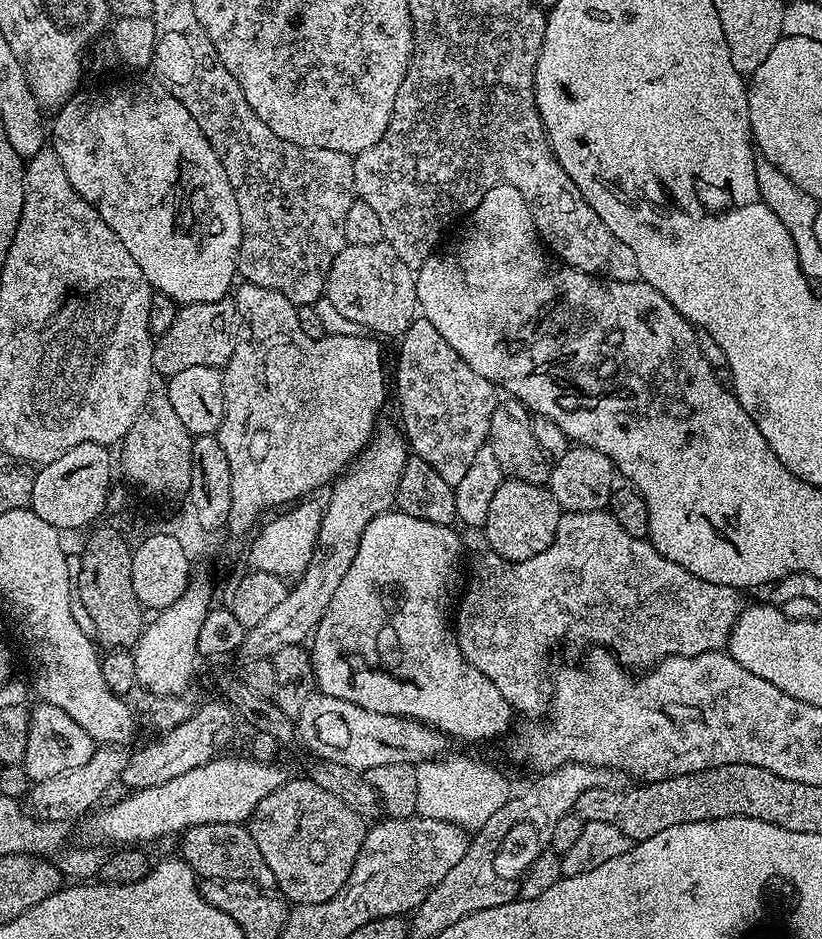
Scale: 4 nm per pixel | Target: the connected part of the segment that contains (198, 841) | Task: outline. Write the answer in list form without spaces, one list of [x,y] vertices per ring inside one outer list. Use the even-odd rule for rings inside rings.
[[[210,822],[188,828],[179,837],[179,859],[185,860],[190,870],[200,880],[237,880],[250,882],[255,888],[272,890],[276,888],[276,879],[270,866],[266,866],[266,858],[262,858],[262,850],[258,850],[258,842],[248,833],[244,824],[227,824],[226,822]]]

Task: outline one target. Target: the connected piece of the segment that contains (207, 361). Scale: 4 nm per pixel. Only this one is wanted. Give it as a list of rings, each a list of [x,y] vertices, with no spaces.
[[[225,298],[201,304],[185,304],[174,318],[174,324],[165,333],[158,336],[152,350],[152,370],[157,377],[167,378],[178,374],[178,370],[186,370],[190,366],[214,366],[223,369],[232,357],[234,343],[234,325],[236,324],[236,305]]]

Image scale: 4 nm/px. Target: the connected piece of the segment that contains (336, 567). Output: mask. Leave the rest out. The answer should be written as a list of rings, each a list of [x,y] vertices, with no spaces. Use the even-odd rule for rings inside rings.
[[[399,431],[388,432],[384,437],[376,434],[373,435],[368,447],[352,461],[347,471],[335,481],[334,487],[331,489],[333,492],[328,496],[328,504],[326,500],[324,521],[320,523],[318,547],[312,553],[303,575],[295,581],[296,588],[295,584],[289,587],[286,598],[282,598],[282,603],[265,620],[258,622],[258,626],[245,631],[244,641],[239,651],[247,659],[269,659],[274,654],[278,654],[278,650],[282,650],[282,646],[303,645],[311,637],[312,633],[316,631],[318,622],[322,622],[322,618],[326,614],[326,606],[330,606],[330,598],[334,598],[334,590],[338,590],[338,582],[342,582],[342,577],[346,574],[346,570],[350,570],[350,562],[354,558],[354,554],[358,554],[358,542],[362,538],[366,526],[370,526],[370,522],[374,522],[374,518],[378,518],[395,505],[398,482],[402,478],[402,470],[409,459],[408,441],[404,439]]]

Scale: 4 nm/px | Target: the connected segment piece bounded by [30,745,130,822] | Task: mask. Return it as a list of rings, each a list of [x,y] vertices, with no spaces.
[[[101,745],[91,754],[90,762],[75,770],[54,774],[54,778],[33,783],[30,788],[31,811],[41,821],[68,822],[88,811],[113,785],[119,783],[121,771],[128,765],[129,753],[115,745]]]

